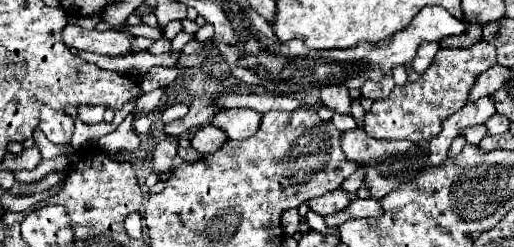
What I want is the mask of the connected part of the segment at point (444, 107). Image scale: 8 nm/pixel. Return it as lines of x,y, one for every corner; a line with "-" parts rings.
483,40
469,48
441,48
435,54
433,64
419,76
417,82
395,86
389,98
373,102
371,110
365,114
363,130
371,138
385,140
419,142
435,136
441,132
441,122
467,104
467,94
475,78
495,64
495,48

